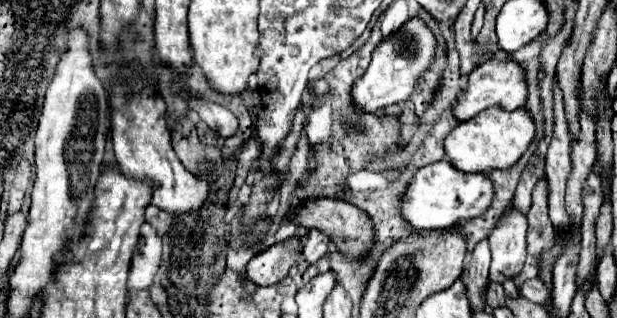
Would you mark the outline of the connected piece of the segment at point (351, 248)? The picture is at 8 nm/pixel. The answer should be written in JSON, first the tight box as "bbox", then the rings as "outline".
{"bbox":[287,198,375,260],"outline":[[[313,198],[313,200],[305,200],[301,206],[291,206],[291,210],[287,212],[289,220],[295,224],[295,226],[303,226],[303,228],[317,228],[317,230],[323,230],[323,234],[327,234],[335,244],[337,248],[351,260],[359,260],[359,258],[365,258],[367,256],[367,250],[369,246],[373,244],[375,240],[375,234],[373,234],[373,224],[371,224],[371,218],[355,208],[353,204],[345,202],[345,200],[335,200],[335,198]]]}

